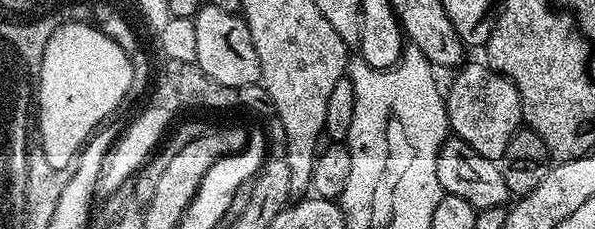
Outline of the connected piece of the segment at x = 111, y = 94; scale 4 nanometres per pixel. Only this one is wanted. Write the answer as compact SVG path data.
M65 21L47 40L35 93L35 105L43 112L45 125L43 150L52 167L64 171L74 165L81 147L108 119L105 117L128 96L135 63L100 28L73 28L72 21Z

